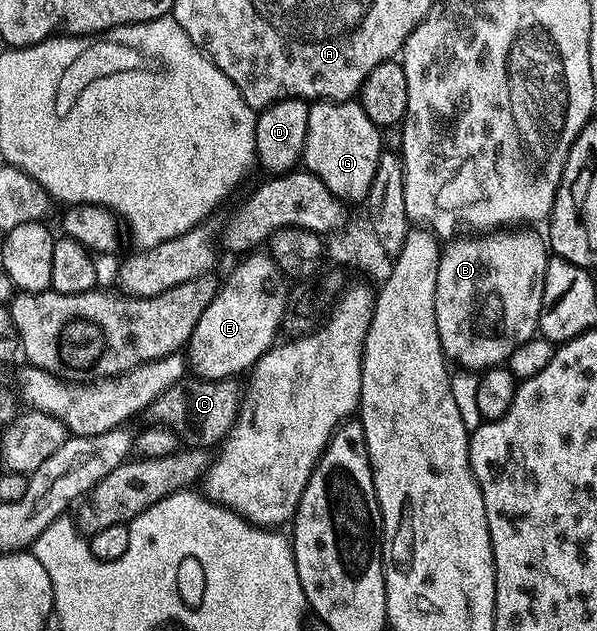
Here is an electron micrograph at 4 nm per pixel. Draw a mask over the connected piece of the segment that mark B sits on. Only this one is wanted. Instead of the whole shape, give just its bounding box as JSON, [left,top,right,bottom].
[435,229,549,369]

